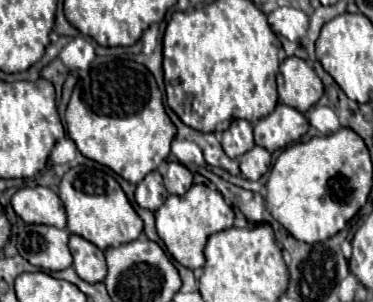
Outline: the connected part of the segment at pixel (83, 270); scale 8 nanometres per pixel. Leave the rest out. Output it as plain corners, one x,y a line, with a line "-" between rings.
70,234
70,252
74,256
74,270
76,274
94,284
94,282
102,282
106,276
106,260
104,260
104,252
94,246
92,242
88,242
86,238
78,236
78,234

